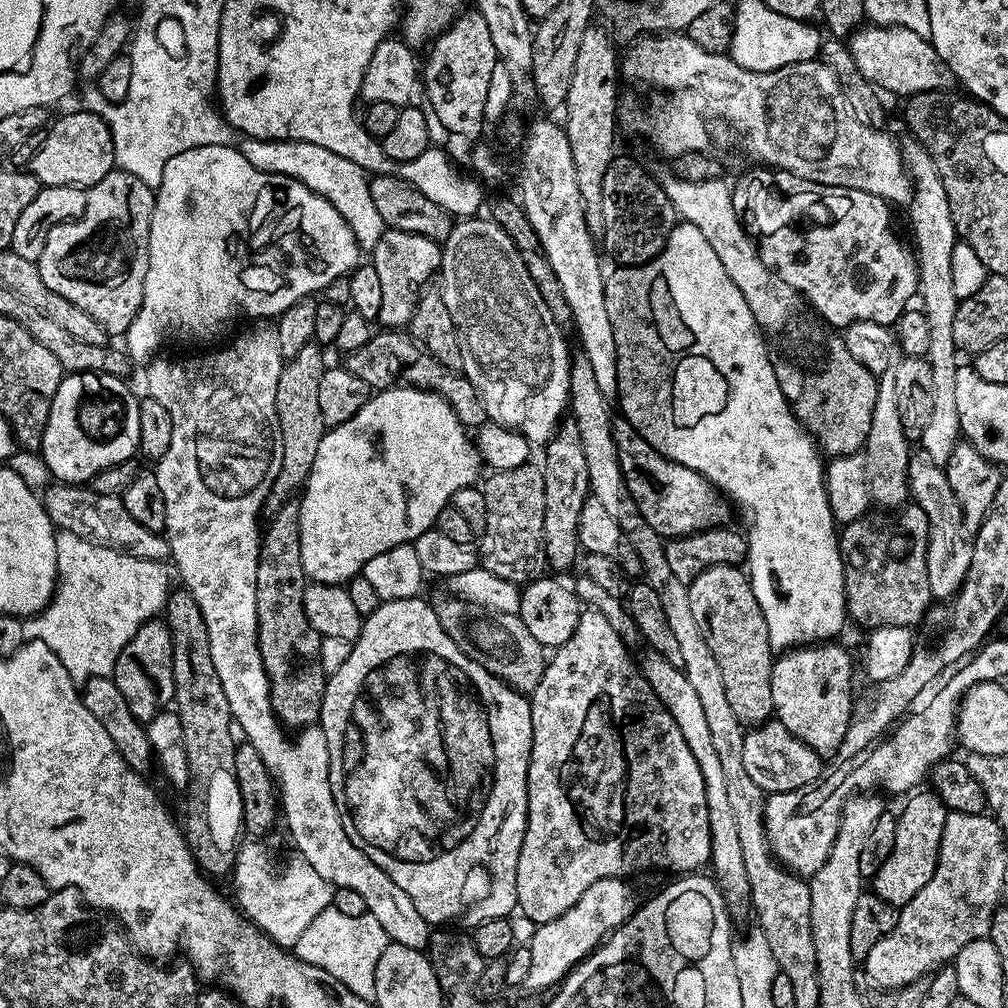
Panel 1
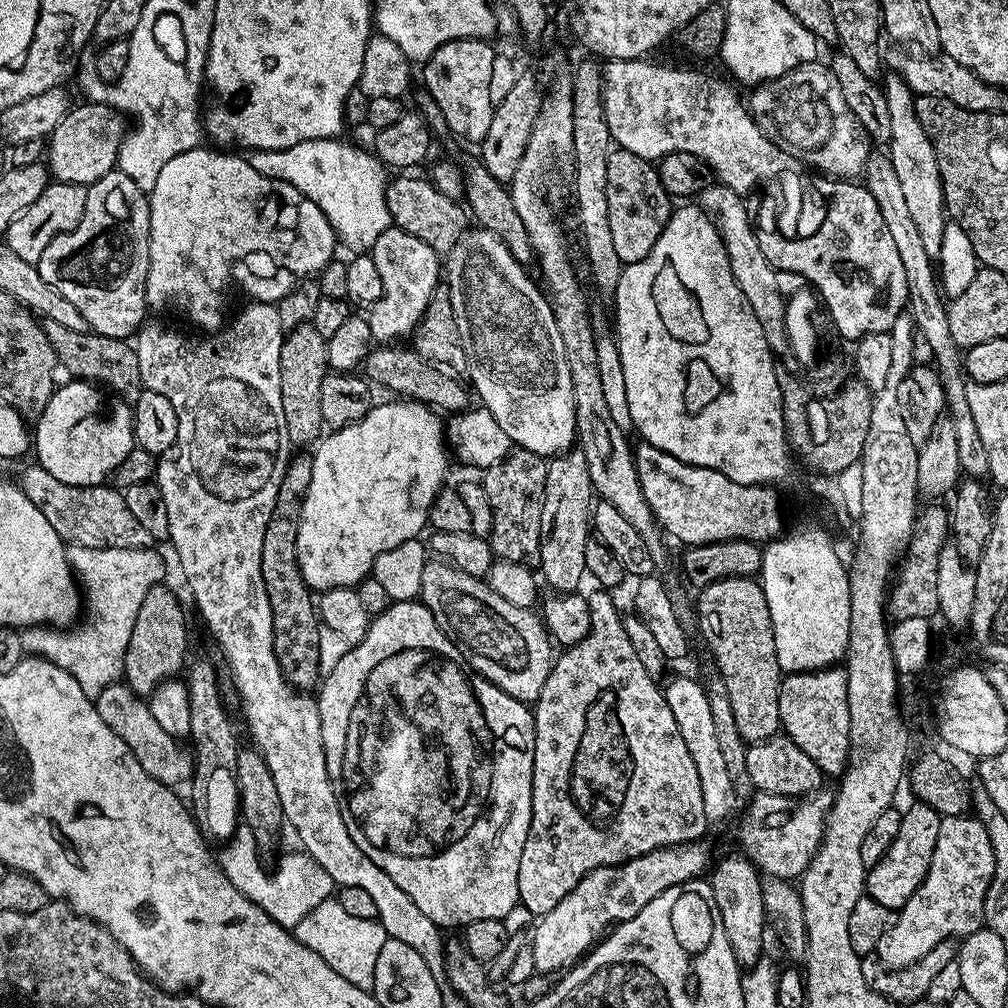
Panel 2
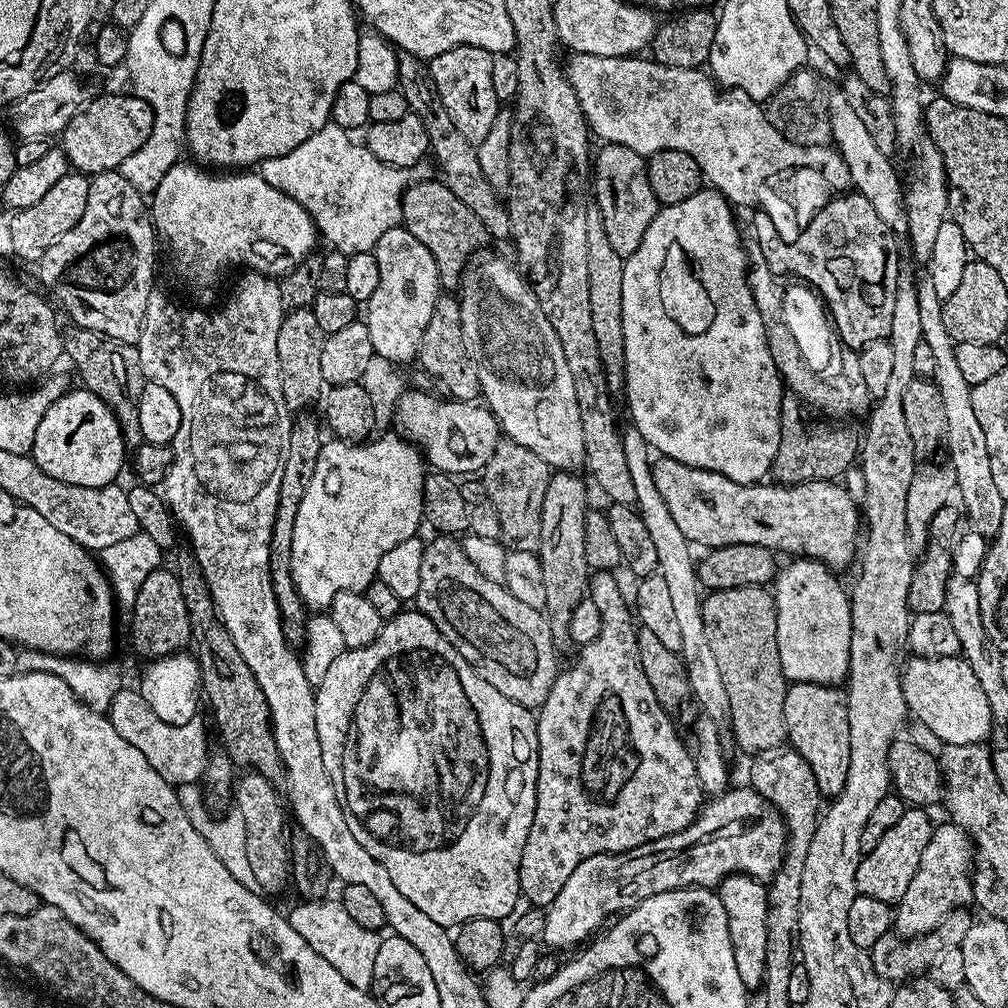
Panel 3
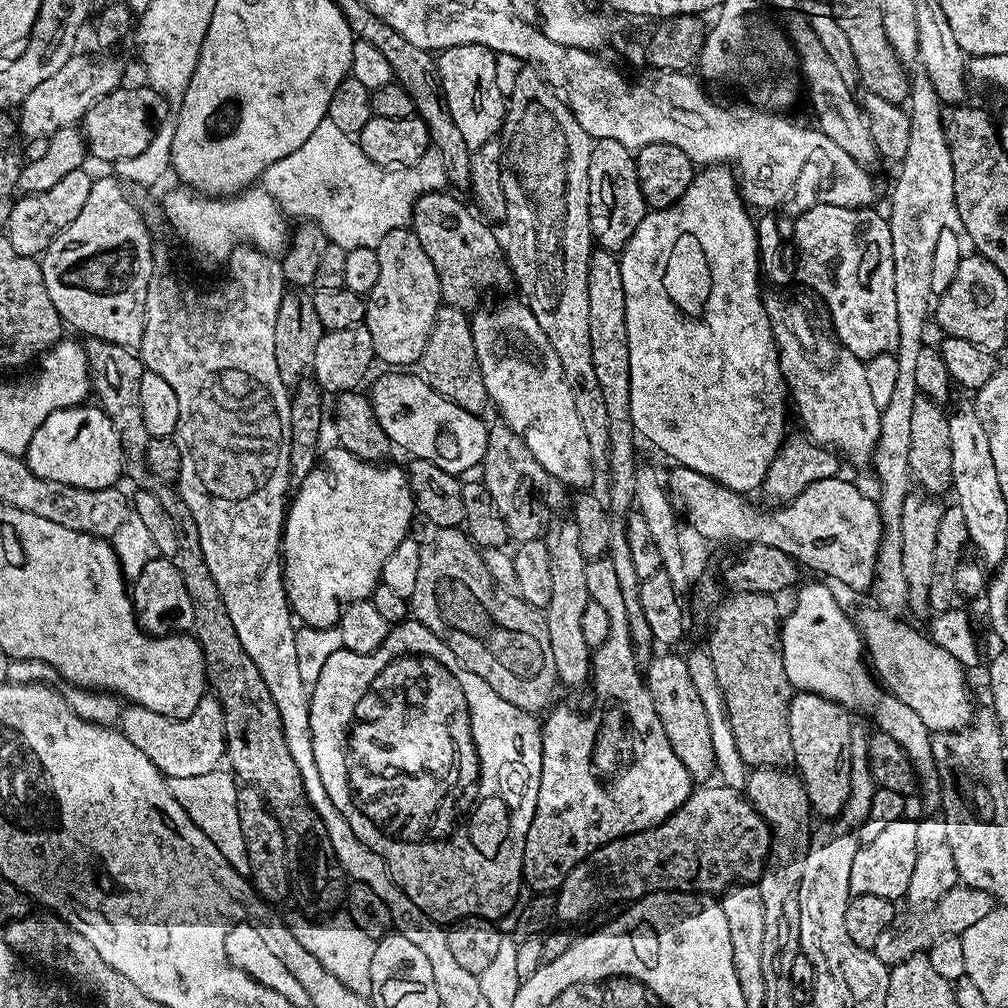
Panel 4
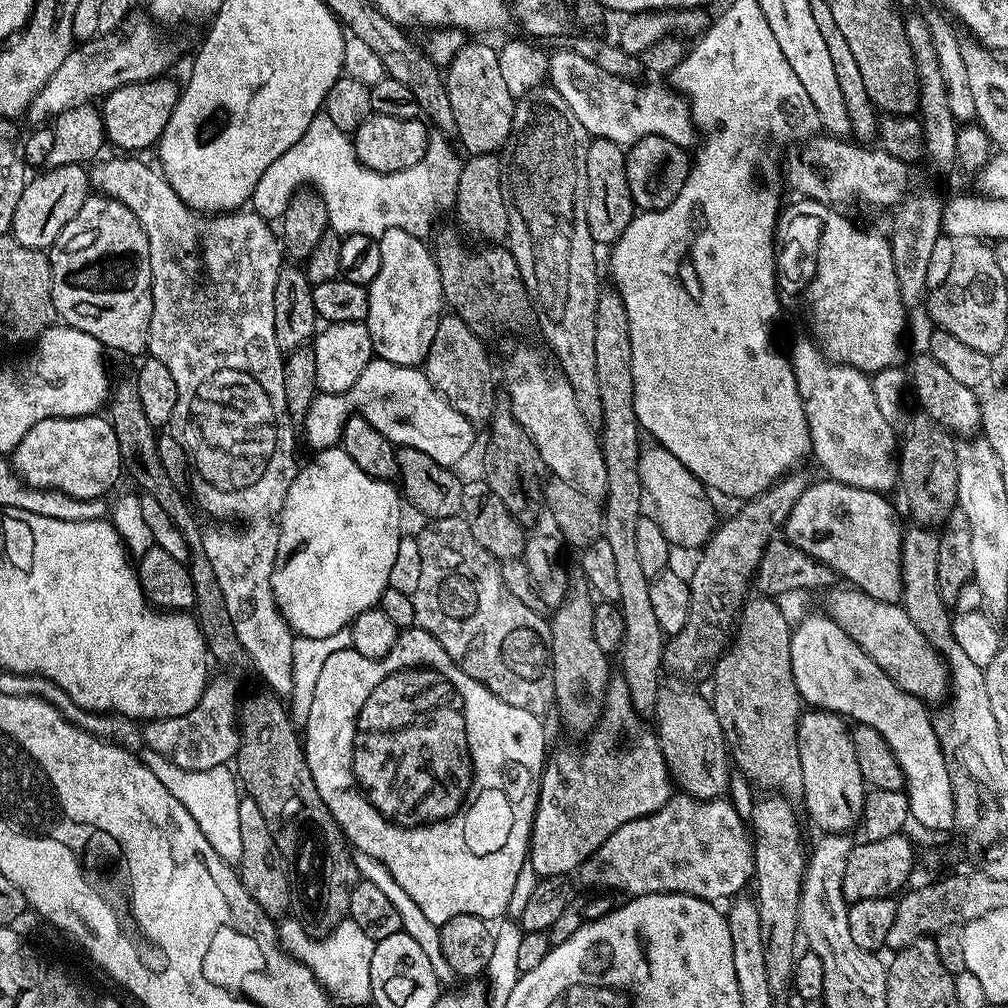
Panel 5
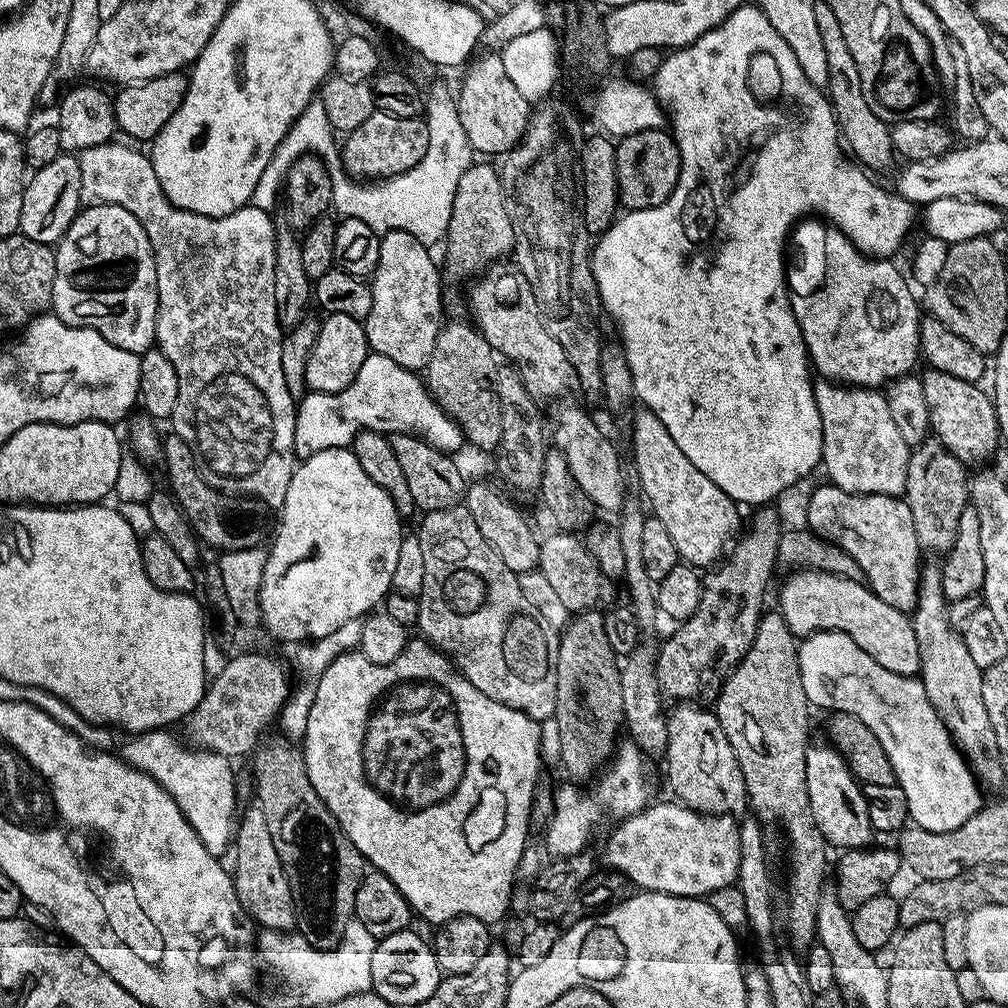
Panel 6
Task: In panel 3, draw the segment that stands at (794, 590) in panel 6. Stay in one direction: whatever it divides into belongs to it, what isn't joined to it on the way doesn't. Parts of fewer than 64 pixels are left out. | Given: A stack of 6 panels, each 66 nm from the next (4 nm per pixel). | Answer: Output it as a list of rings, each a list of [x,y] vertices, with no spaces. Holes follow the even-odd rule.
[[[913,655],[911,659],[903,661],[900,673],[909,713],[913,717],[916,715],[940,739],[941,745],[984,744],[992,732],[994,717],[990,702],[986,702],[986,694],[968,661],[961,655],[946,658]]]

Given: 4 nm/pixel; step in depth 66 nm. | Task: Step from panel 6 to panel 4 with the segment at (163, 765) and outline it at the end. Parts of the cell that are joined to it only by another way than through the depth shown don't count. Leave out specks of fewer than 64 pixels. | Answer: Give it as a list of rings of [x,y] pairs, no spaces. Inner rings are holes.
[[[224,768],[211,771],[206,775],[191,778],[170,778],[169,788],[178,804],[196,826],[218,847],[218,852],[226,858],[230,866],[240,876],[247,877],[249,872],[249,855],[246,854],[246,842],[242,837],[242,826],[239,825],[237,794],[238,782],[235,775]]]

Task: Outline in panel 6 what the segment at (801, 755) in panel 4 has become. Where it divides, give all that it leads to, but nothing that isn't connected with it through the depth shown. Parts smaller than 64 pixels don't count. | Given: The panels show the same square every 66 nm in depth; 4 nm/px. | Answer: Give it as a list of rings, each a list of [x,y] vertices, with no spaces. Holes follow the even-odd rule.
[[[827,742],[813,743],[806,754],[806,791],[810,794],[810,811],[814,814],[814,822],[833,849],[866,848],[873,843],[874,833],[870,814],[866,810],[864,789],[854,773],[848,769],[840,751]]]

